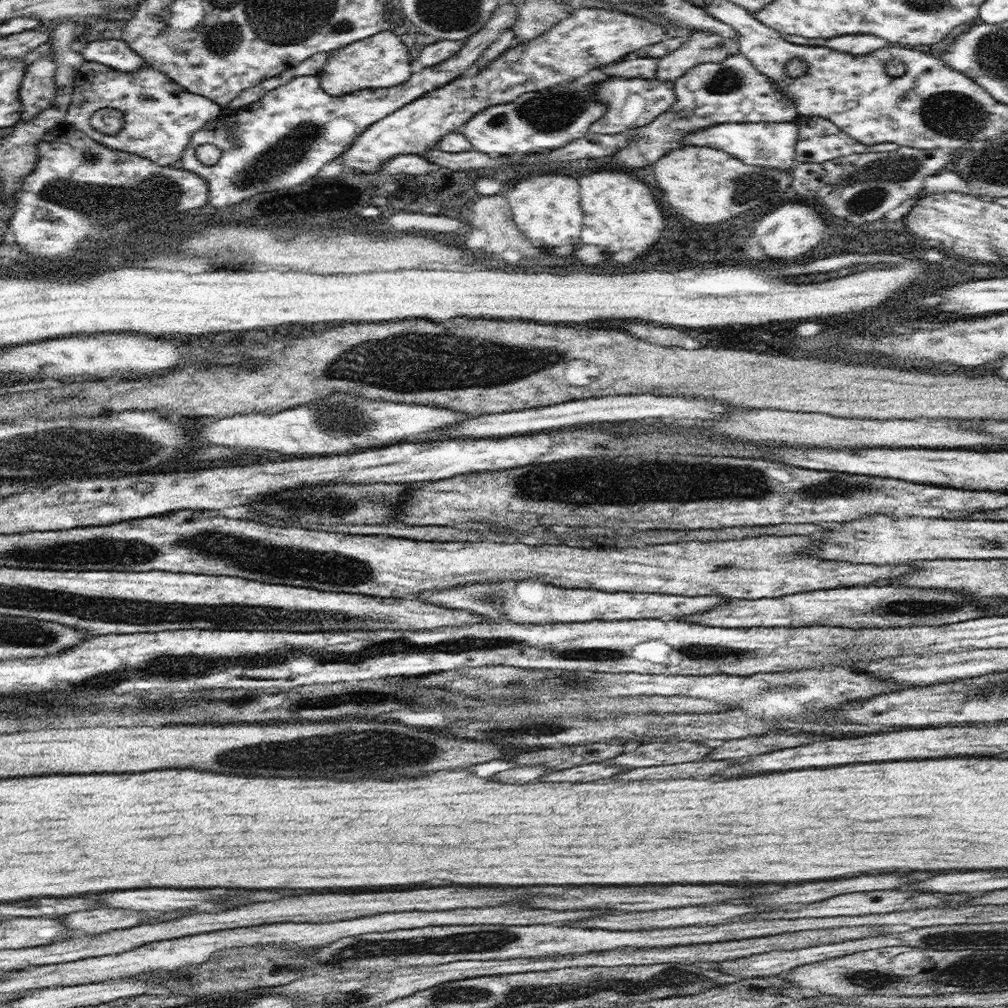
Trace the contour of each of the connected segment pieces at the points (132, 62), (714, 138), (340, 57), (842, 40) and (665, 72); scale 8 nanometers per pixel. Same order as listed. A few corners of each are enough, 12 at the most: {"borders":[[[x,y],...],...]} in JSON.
{"borders":[[[96,40],[78,49],[87,61],[122,72],[146,65],[126,42]],[[793,121],[726,122],[682,144],[717,148],[744,164],[793,172]],[[393,31],[330,51],[317,80],[338,97],[400,86],[415,68]],[[781,34],[786,42],[825,46],[832,50],[870,54],[888,47],[888,40],[870,35],[804,38]],[[690,31],[678,50],[658,59],[655,79],[675,81],[698,64],[740,50],[732,38]]]}

